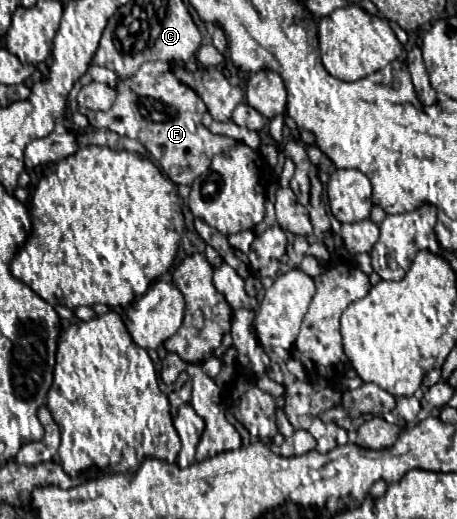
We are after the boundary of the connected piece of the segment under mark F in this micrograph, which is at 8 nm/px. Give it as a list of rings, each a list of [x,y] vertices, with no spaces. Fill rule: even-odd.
[[[146,62],[138,74],[130,78],[130,94],[118,94],[114,106],[106,112],[88,111],[86,116],[93,128],[107,128],[121,136],[140,138],[154,160],[162,166],[174,184],[192,184],[210,168],[214,154],[226,152],[236,142],[228,136],[212,134],[204,128],[202,116],[206,104],[186,84],[182,84],[168,64]]]

